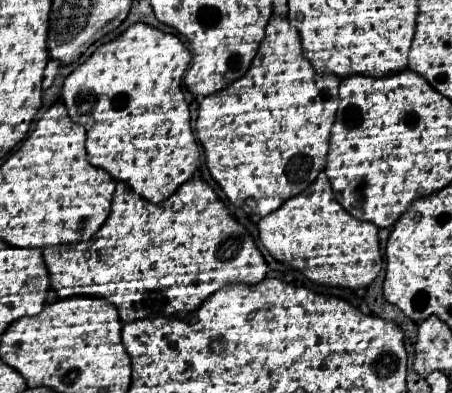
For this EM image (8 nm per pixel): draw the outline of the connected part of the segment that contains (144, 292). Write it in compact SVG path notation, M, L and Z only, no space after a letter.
M202 180L184 182L162 204L152 204L140 198L124 182L119 182L108 222L104 222L98 234L92 236L88 242L44 248L42 256L50 274L50 288L56 290L58 298L106 298L110 304L116 306L122 322L172 314L180 314L184 318L192 310L198 310L210 294L224 288L226 284L254 286L266 278L268 270L264 256L256 248L252 236L230 216L226 204L220 202L214 190Z

